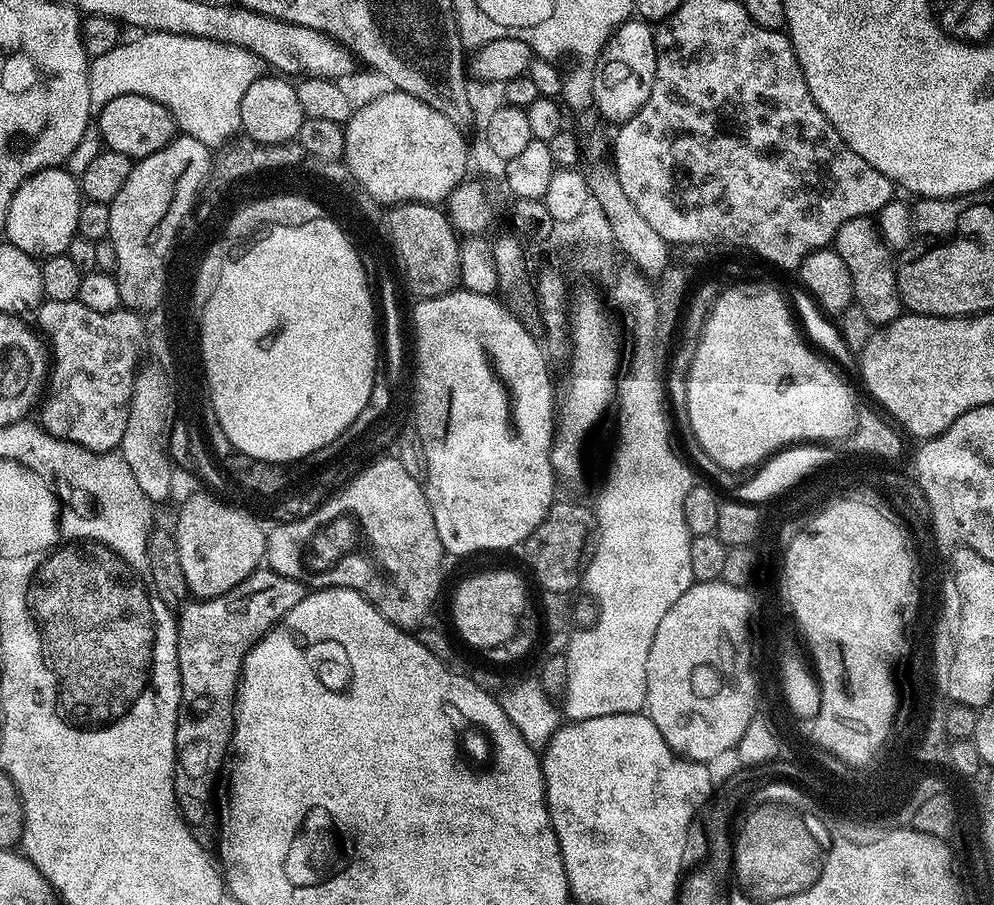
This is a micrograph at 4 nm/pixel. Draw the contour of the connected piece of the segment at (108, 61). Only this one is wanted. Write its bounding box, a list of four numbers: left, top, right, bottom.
[88,32,262,150]

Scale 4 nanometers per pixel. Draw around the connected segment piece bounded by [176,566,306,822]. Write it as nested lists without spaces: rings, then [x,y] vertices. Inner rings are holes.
[[[261,566],[255,572],[251,572],[241,584],[234,586],[234,590],[221,596],[189,599],[187,601],[189,604],[181,612],[178,612],[176,637],[178,638],[178,670],[180,671],[180,713],[176,723],[176,801],[180,803],[181,809],[186,810],[189,821],[196,822],[199,816],[207,814],[208,808],[204,805],[204,799],[208,796],[208,780],[215,778],[216,771],[219,770],[220,763],[224,760],[224,755],[229,755],[232,747],[232,733],[236,726],[236,689],[240,686],[240,672],[244,669],[246,654],[272,629],[273,624],[281,620],[287,612],[294,610],[294,606],[298,606],[298,602],[302,602],[304,595],[306,595],[306,588],[301,581],[294,577],[284,576],[282,573],[273,572],[267,566]]]

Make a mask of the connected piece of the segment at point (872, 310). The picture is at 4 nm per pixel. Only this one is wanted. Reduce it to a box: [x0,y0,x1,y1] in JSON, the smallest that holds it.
[834,216,901,326]

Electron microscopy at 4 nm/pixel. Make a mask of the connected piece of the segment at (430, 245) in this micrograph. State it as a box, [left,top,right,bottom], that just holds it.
[386,202,460,297]

